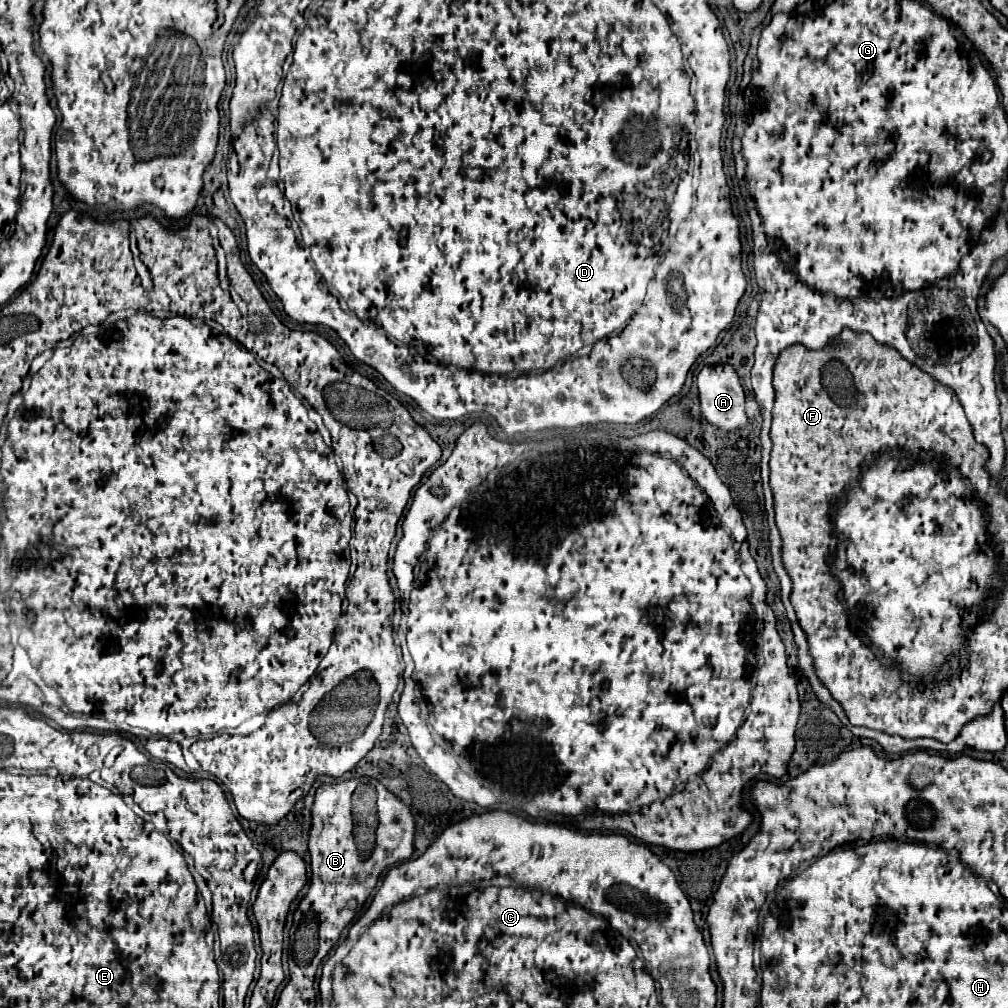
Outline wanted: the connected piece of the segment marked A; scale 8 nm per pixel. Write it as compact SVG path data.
M715 364L715 366L705 366L697 374L697 386L699 386L699 400L701 400L701 412L707 422L717 426L719 430L733 432L737 428L747 426L747 416L745 416L745 392L741 386L741 380L733 366L729 364Z

